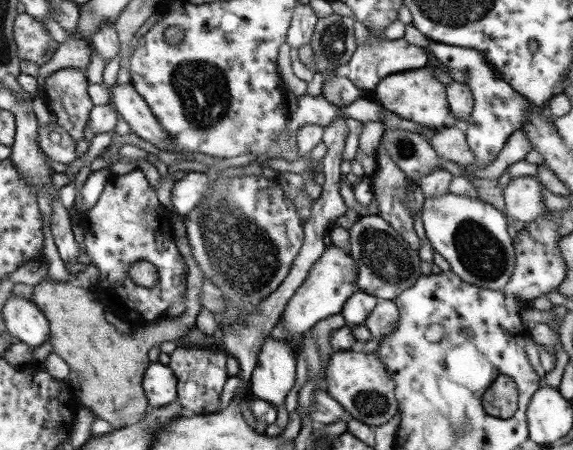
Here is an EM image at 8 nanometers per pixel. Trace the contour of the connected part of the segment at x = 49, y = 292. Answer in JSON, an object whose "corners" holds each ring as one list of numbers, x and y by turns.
{"corners":[[182,217,169,220,167,231,171,233,175,248,186,264,185,290,186,308,173,320,159,320,147,324,134,335,118,332,105,319,105,309,90,289,69,282,54,282,49,277,32,285,30,300,41,310,48,321,48,342,52,353,61,357,69,367,66,385,77,403,89,409,95,417,108,422,111,427,117,423,137,422,150,411,141,381,149,365,147,350,163,341,177,340,190,329,200,310,198,295,205,279,195,263,185,235,185,223]]}

